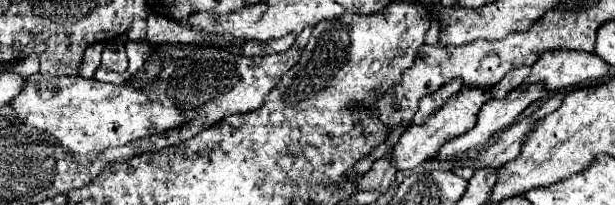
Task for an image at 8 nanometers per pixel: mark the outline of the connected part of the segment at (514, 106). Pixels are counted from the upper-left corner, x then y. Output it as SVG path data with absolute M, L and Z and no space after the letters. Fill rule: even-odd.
M523 83L523 87L517 87L515 91L511 91L511 95L507 95L507 97L503 97L503 99L491 99L491 101L487 101L487 103L481 107L481 111L479 111L479 121L477 121L477 125L475 125L471 131L467 131L467 133L463 133L463 135L451 139L449 143L445 143L445 145L439 149L437 159L449 159L449 157L457 157L457 155L463 155L463 153L467 153L467 151L473 151L473 149L481 149L483 145L489 143L489 139L491 139L497 131L505 129L509 123L515 123L515 119L517 119L531 103L543 99L545 95L547 95L545 83Z

